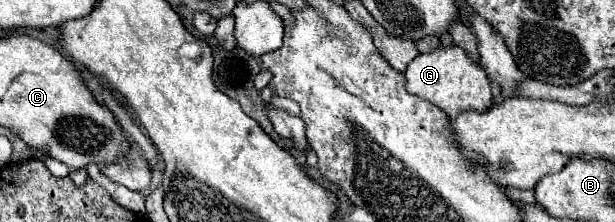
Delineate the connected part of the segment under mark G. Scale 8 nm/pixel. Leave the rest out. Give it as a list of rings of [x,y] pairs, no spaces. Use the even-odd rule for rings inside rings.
[[[439,46],[433,52],[419,54],[407,64],[407,90],[415,96],[431,100],[437,104],[447,116],[457,116],[463,110],[477,110],[485,112],[493,104],[491,82],[483,66],[473,60],[461,46]]]

